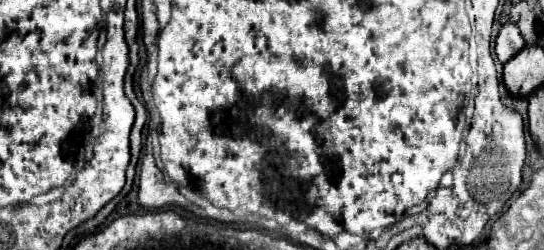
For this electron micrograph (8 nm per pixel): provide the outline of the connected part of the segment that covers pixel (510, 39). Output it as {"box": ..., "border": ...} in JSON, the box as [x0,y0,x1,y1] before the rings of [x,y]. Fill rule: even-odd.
{"box":[495,22,525,64],"border":[[[505,22],[501,24],[501,30],[497,34],[497,40],[495,40],[495,52],[497,52],[497,58],[505,64],[511,54],[517,54],[517,50],[521,50],[525,46],[525,40],[521,38],[521,30],[515,22]]]}

